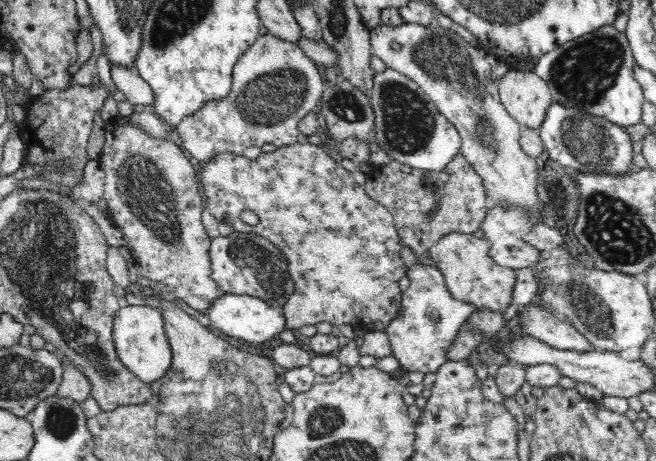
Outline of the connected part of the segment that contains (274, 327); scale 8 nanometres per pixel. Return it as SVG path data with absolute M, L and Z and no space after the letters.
M225 293L218 298L207 317L208 322L213 322L218 330L222 330L226 336L232 336L238 340L245 340L250 344L265 344L287 330L286 317L281 309L274 308L269 302L260 300L254 296L238 296Z

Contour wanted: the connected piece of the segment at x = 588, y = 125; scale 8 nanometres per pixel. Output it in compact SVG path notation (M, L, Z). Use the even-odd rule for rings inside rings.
M553 102L538 132L549 158L574 173L630 176L638 170L630 134L608 120Z

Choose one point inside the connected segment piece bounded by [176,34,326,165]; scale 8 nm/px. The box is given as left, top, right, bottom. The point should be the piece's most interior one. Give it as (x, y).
(275, 85)

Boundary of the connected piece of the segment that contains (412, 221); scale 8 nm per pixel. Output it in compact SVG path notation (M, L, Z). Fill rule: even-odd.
M461 152L439 171L421 171L391 159L370 171L363 187L392 213L401 245L415 252L418 263L424 266L436 266L430 255L432 246L452 232L471 234L478 230L487 211L482 177Z

